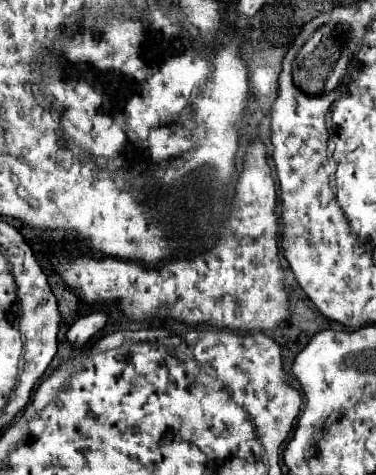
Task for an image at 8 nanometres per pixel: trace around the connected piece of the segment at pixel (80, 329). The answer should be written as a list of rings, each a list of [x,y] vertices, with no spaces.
[[[90,313],[86,317],[80,317],[66,333],[66,341],[72,347],[82,347],[86,345],[94,333],[98,333],[106,323],[106,313]]]

